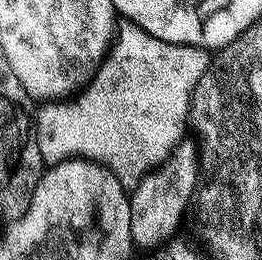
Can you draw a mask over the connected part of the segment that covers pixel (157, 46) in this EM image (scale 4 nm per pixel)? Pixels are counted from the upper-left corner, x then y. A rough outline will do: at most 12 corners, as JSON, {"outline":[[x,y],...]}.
{"outline":[[122,38],[39,105],[43,163],[133,188],[178,147],[212,61]]}

